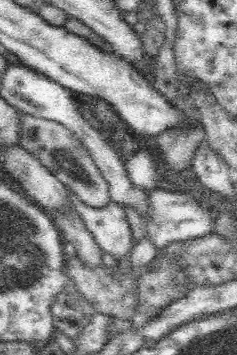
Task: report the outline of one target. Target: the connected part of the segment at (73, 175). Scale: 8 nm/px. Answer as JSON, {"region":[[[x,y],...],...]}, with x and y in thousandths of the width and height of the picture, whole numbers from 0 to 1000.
{"region":[[[80,313],[80,380],[80,406],[118,428],[148,434],[190,473],[346,569],[371,580],[422,586],[473,566],[460,549],[460,518],[405,468],[388,437],[266,349]]]}

